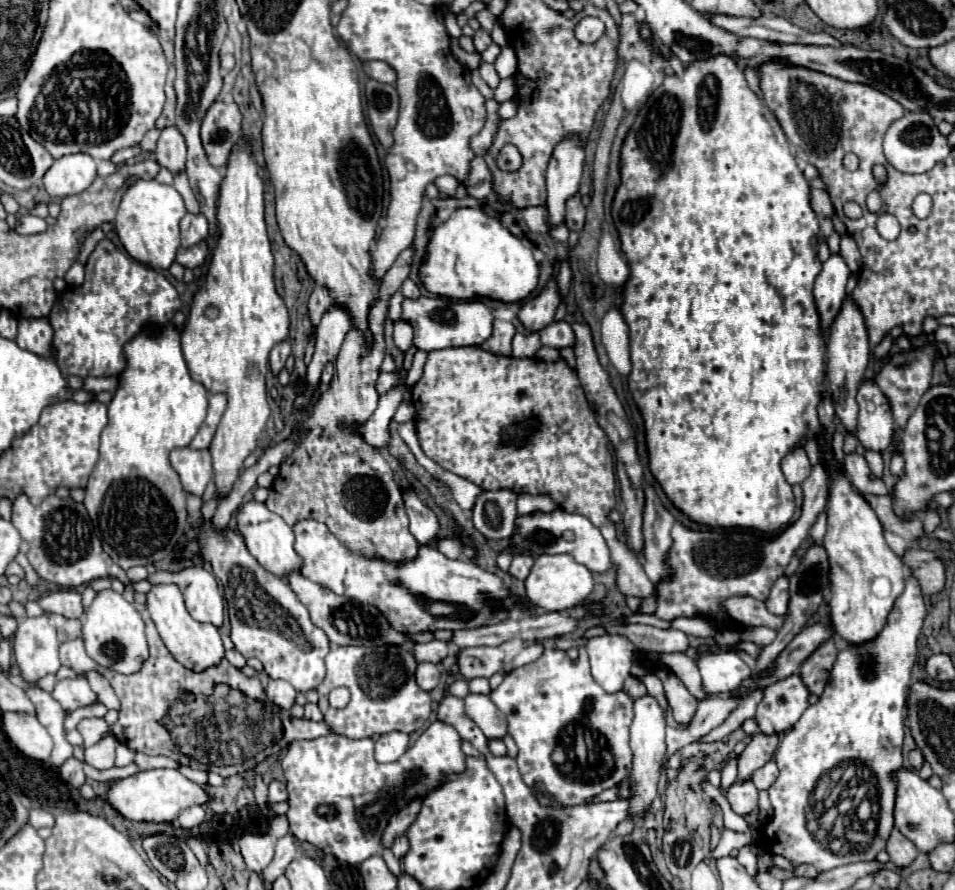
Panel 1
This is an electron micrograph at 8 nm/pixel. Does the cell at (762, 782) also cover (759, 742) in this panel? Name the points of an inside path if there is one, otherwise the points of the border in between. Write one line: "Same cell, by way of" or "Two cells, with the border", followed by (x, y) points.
Two cells, with the border (752, 780), (753, 774), (757, 770), (759, 770), (759, 768), (762, 768), (763, 766), (765, 766), (767, 762), (770, 762), (772, 759), (774, 759)

